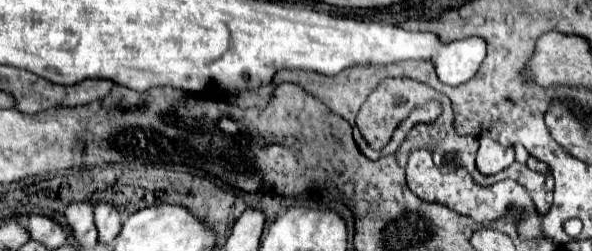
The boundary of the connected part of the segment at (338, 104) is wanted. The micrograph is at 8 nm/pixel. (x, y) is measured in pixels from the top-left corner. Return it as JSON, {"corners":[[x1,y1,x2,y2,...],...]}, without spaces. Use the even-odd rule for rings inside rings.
{"corners":[[353,67,353,71,343,71,343,75,337,75,333,79,325,79,323,75,313,75,309,71,279,71,277,73,277,79,273,79,273,83,285,83,285,81,291,81,291,83,299,83,301,87,305,87,307,93,311,93,313,97,319,97,329,109,331,113,335,115,341,115,343,119,349,121,349,125,353,127,353,135,355,135,355,141,359,145,359,149,365,153,365,139,363,135,359,133,359,127,355,127,355,115,359,113,359,107,361,107,361,95,363,95,363,89,375,89,375,79,379,77,379,67]]}

